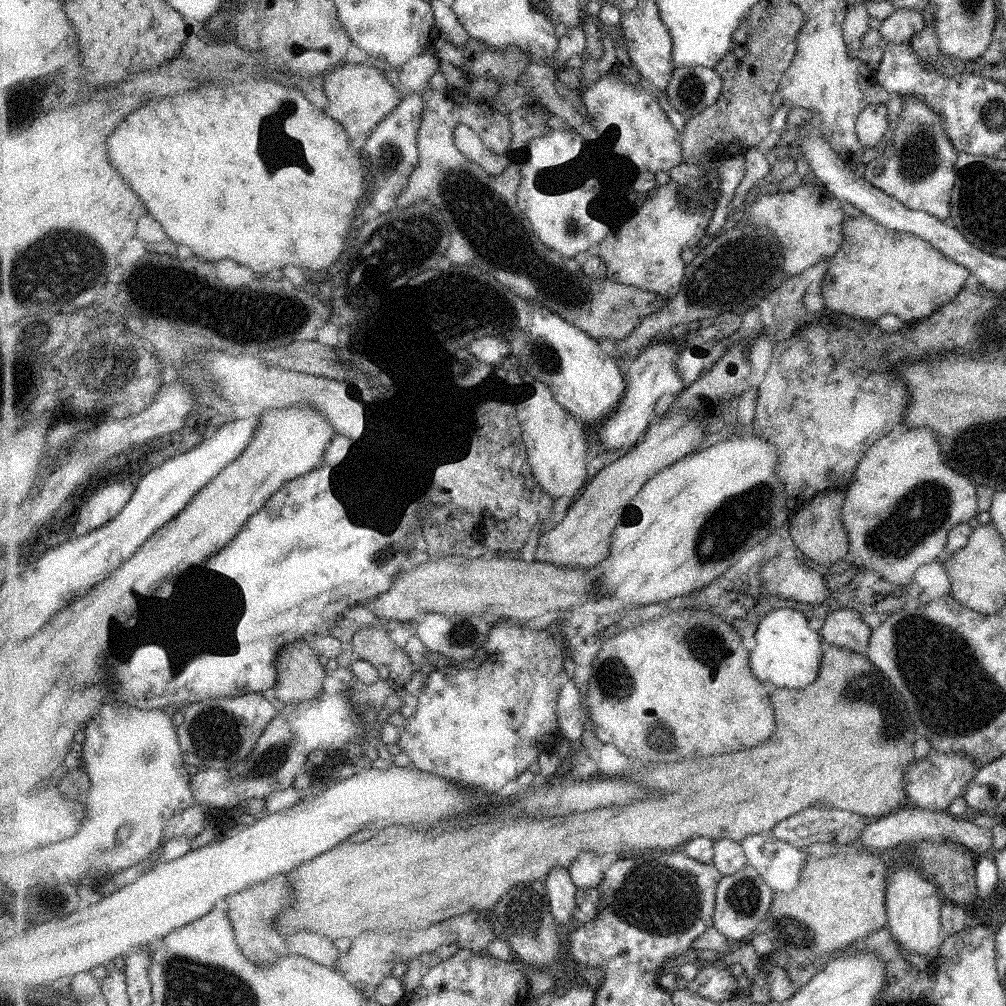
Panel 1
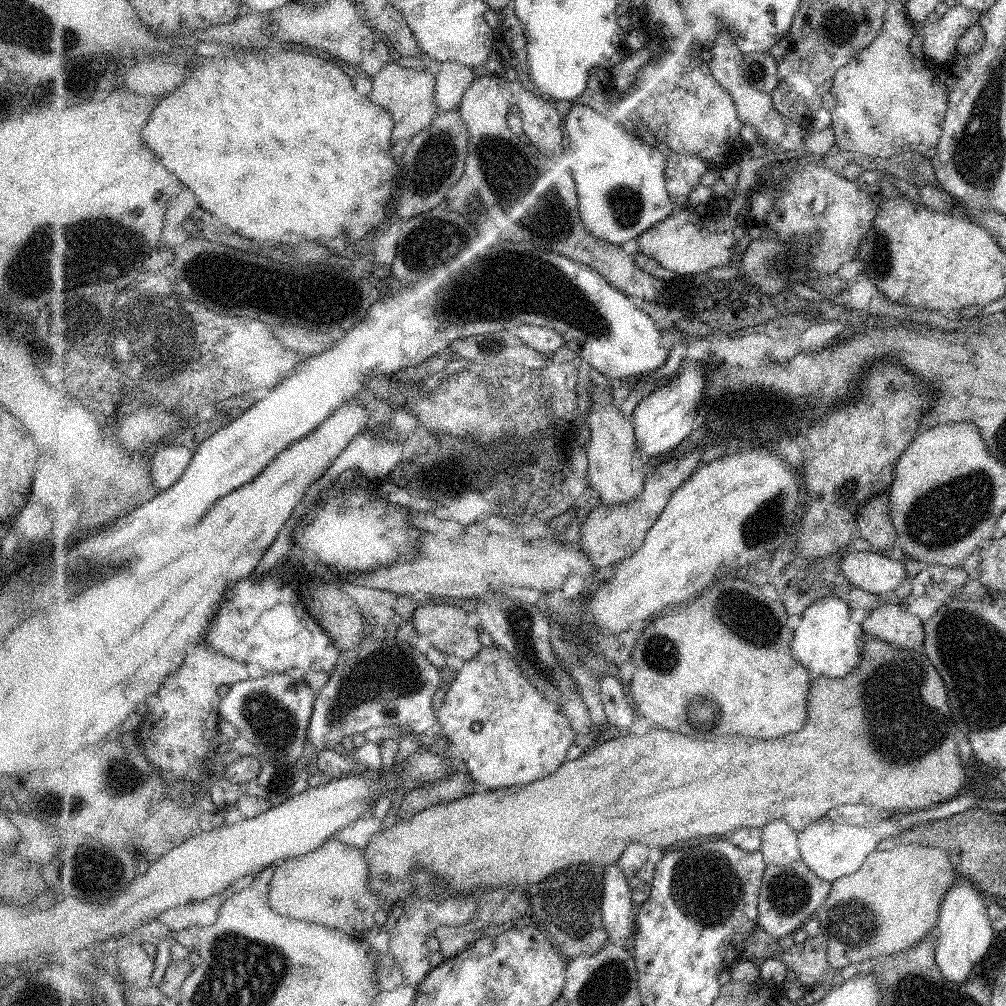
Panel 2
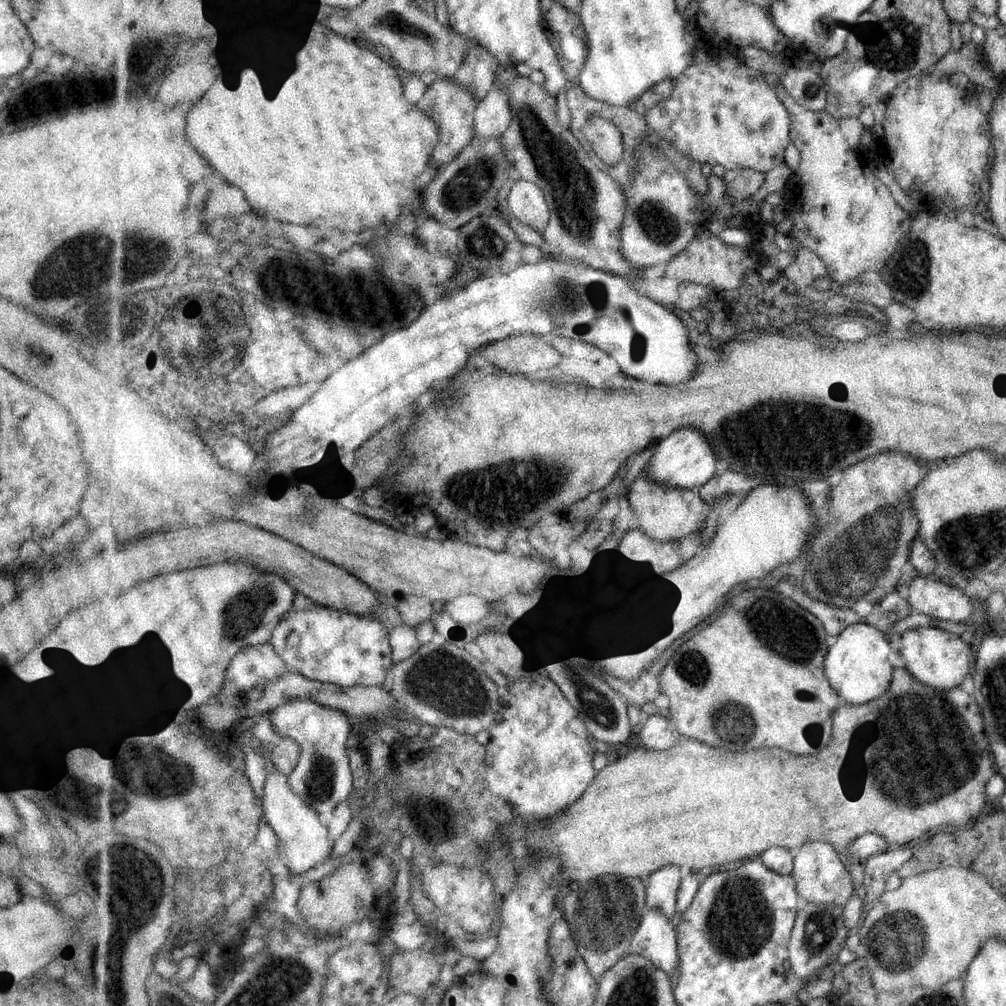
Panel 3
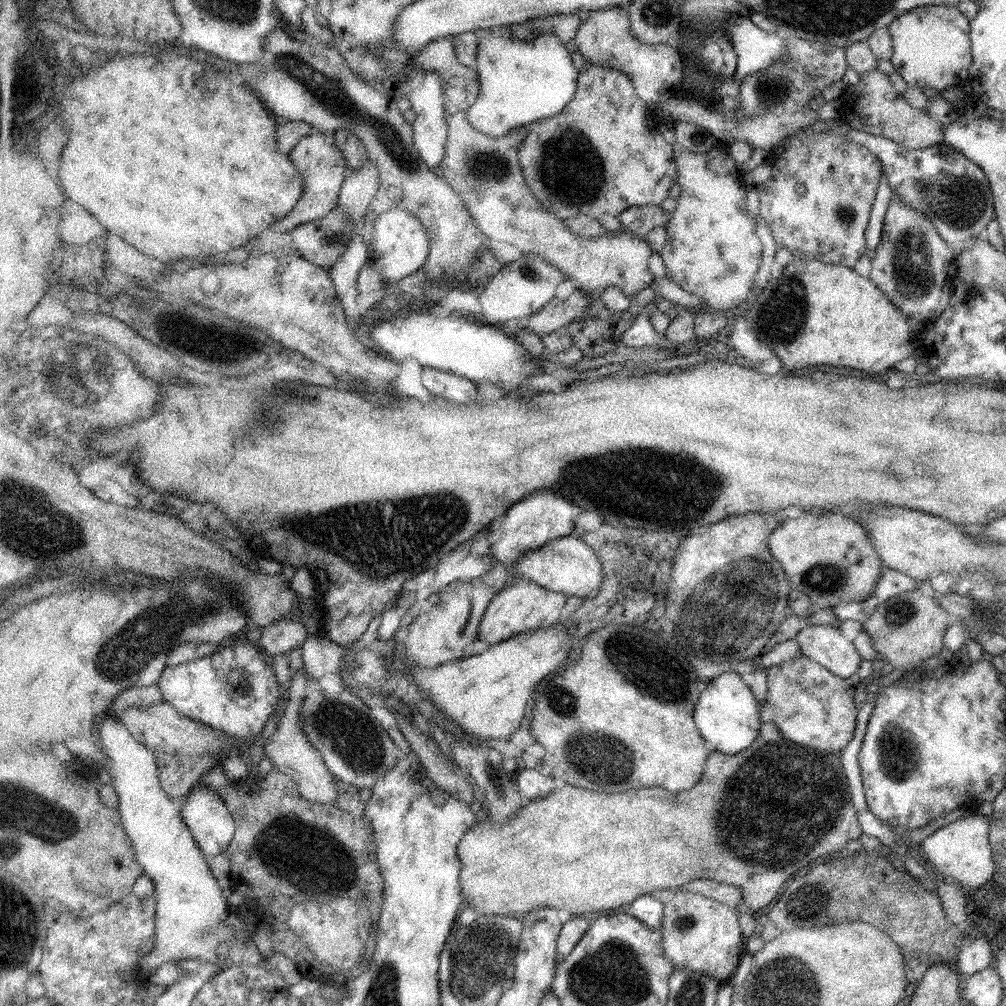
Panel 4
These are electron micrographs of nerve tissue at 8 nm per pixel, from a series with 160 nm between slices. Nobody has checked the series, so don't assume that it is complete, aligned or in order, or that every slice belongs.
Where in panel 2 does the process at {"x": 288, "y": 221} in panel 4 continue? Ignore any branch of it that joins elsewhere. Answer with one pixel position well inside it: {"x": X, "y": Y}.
{"x": 410, "y": 93}

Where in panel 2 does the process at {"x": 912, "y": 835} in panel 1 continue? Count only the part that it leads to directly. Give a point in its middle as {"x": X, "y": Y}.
{"x": 833, "y": 851}

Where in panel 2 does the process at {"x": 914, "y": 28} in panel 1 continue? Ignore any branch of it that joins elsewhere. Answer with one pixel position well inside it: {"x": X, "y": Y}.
{"x": 939, "y": 41}

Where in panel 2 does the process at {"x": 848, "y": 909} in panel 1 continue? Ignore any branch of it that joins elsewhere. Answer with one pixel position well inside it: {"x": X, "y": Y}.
{"x": 892, "y": 903}

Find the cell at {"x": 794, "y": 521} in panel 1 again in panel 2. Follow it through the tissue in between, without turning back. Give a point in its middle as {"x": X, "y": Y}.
{"x": 874, "y": 524}

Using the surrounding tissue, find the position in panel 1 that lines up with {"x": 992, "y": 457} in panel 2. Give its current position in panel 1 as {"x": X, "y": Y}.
{"x": 935, "y": 470}

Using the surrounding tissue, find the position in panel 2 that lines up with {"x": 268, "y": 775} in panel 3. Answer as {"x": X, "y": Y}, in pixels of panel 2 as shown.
{"x": 229, "y": 771}

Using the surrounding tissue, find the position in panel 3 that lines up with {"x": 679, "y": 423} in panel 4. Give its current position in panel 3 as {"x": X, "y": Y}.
{"x": 796, "y": 381}

